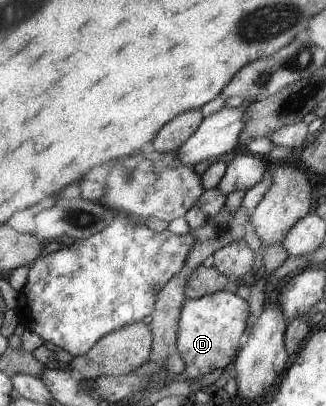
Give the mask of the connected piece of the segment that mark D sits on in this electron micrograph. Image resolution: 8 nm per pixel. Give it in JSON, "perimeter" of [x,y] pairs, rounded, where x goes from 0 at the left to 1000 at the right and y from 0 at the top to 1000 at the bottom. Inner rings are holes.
{"perimeter":[[[678,714],[607,736],[577,736],[555,764],[546,869],[567,889],[561,916],[586,933],[604,933],[669,909],[690,909],[739,855],[752,820],[752,791],[764,781],[758,741],[709,714]]]}

